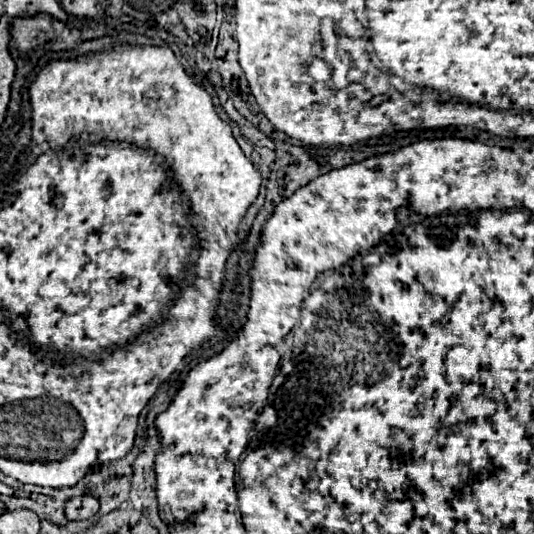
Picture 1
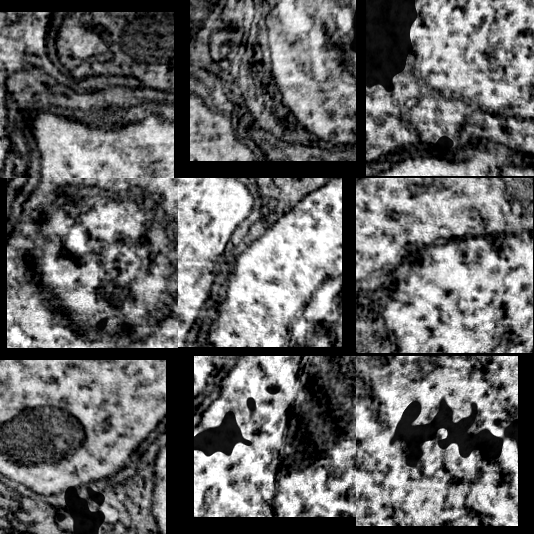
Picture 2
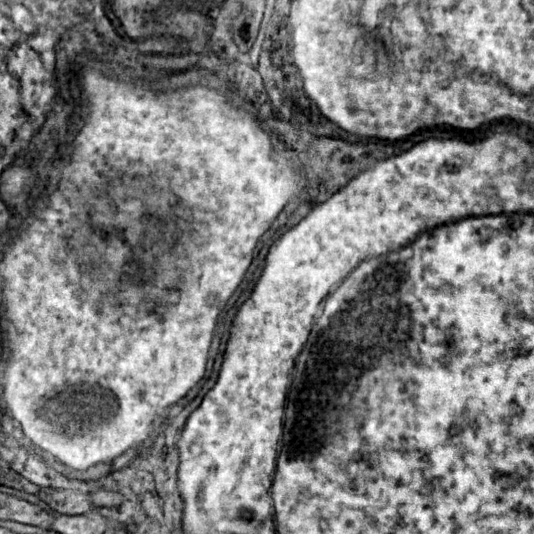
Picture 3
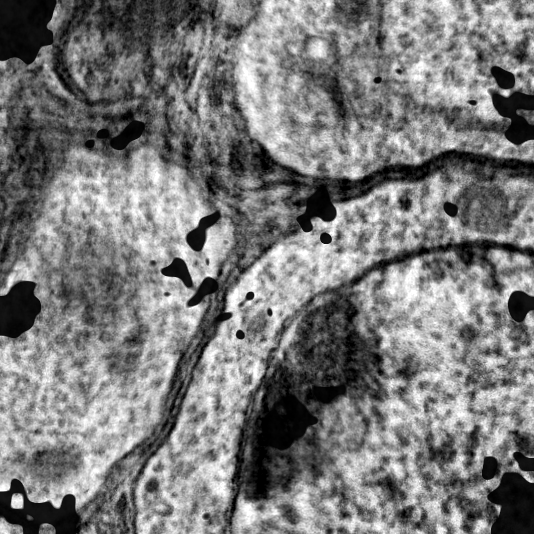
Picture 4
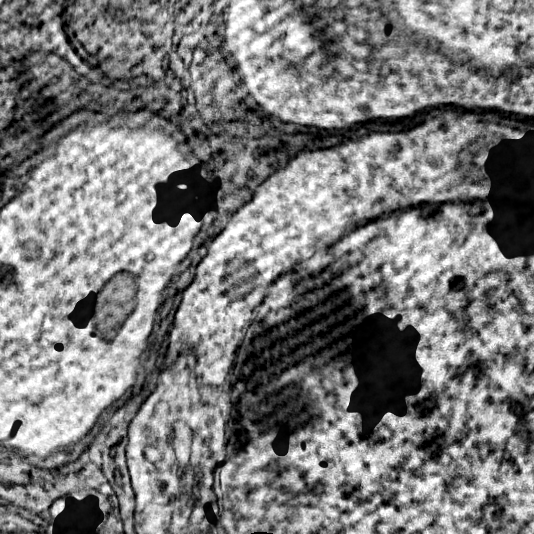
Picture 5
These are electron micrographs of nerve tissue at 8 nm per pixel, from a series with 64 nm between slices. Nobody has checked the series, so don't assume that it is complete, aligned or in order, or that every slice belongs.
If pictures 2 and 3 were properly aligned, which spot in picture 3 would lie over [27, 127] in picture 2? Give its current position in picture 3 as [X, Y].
[72, 73]

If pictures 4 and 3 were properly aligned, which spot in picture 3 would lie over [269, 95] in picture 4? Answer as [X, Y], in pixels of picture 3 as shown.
[327, 51]

